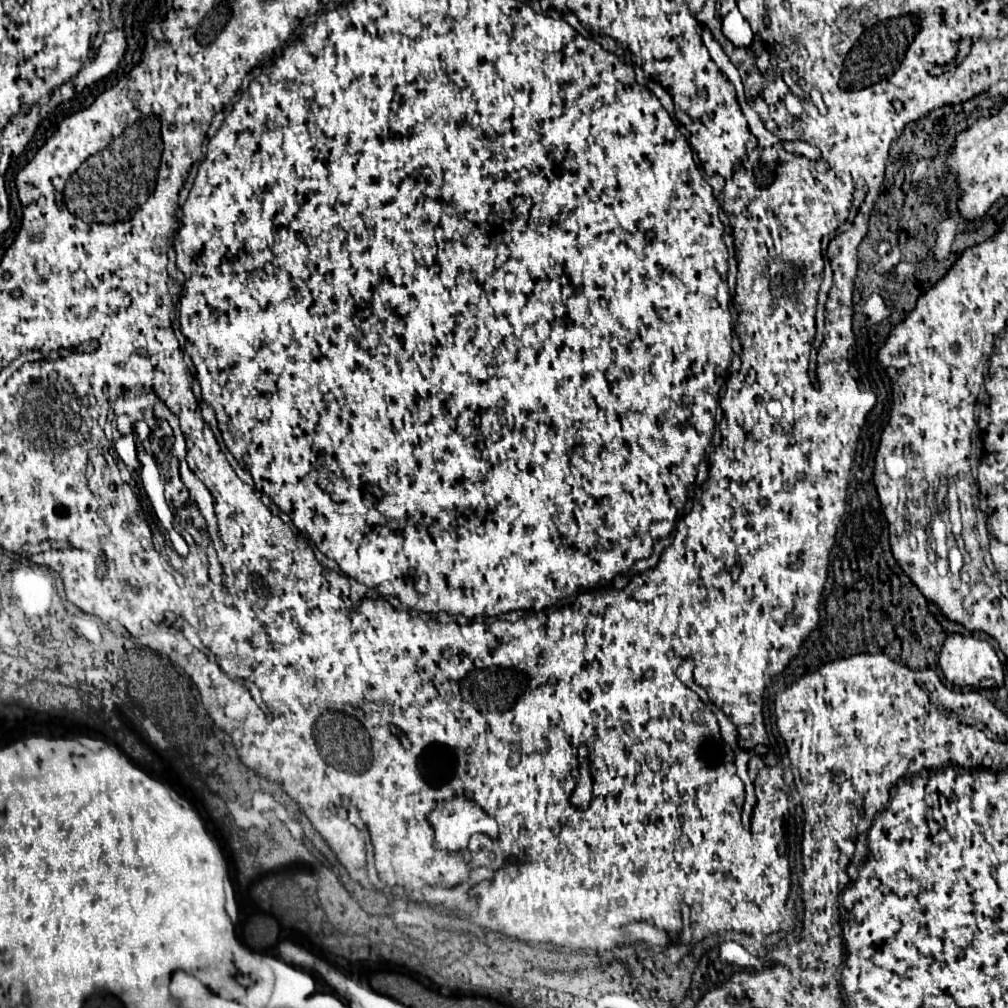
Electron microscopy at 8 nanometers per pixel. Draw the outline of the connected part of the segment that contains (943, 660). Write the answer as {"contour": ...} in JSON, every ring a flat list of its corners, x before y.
{"contour":[[948,636,940,652,940,666,946,680,958,686,980,688,986,678,992,678,998,688,1004,684,1004,670,994,648,972,636]]}

